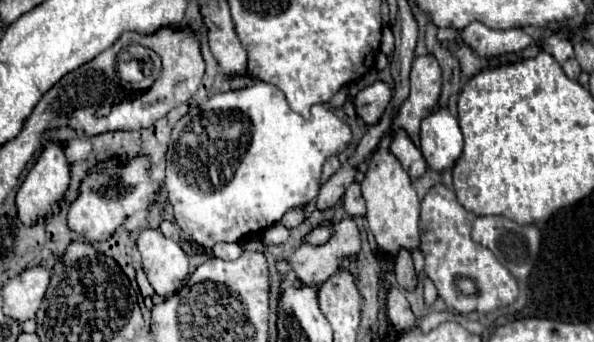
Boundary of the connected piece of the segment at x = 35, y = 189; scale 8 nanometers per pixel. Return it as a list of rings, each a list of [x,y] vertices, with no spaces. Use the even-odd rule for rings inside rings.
[[[48,142],[42,150],[42,154],[38,156],[38,160],[34,162],[34,166],[28,170],[24,182],[20,184],[18,192],[16,192],[16,208],[18,208],[18,218],[30,226],[34,224],[40,216],[50,214],[50,206],[60,202],[64,198],[64,192],[68,188],[70,182],[70,168],[68,168],[68,160],[62,152],[62,148],[54,142]]]

